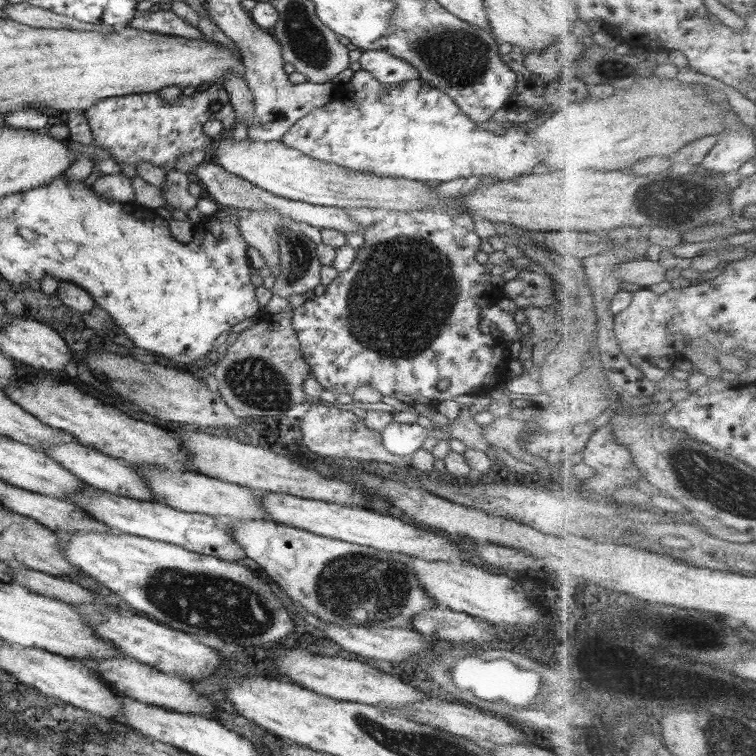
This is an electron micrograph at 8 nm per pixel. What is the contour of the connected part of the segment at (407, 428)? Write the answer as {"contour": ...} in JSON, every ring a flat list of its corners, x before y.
{"contour":[[392,421,382,430,382,446,396,456,410,457,422,448,424,439,429,436,442,438,442,434,434,434,419,423,400,423]]}

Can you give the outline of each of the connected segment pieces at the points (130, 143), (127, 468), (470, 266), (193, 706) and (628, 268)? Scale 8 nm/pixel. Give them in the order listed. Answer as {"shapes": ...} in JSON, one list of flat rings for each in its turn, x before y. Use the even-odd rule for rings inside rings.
{"shapes":[[[220,83,189,96,182,93,170,101,158,96,156,92,102,99,83,113,95,139,94,145,108,151,115,164,121,166,124,163,146,161,166,171,176,169,184,153,196,150,211,152,216,138,202,131,205,122,220,120,224,128,221,133,230,133,237,123,236,111,232,108,228,91]],[[76,441,68,442,68,444,64,443,45,446,45,448,41,448,40,450,46,455,54,458,54,460,58,460,60,464,64,464,64,468,68,468,68,470,76,474,82,482,86,482,86,484,90,486,108,491,112,494,127,496,132,499,145,501,156,500,156,498,152,496,152,490,146,486,144,478,122,459,101,454]],[[440,201,432,207,424,207,424,209,415,211,386,211,386,216,382,221,367,226,362,232,364,236,364,245,357,250,356,259,352,266,341,272,339,275,328,284,326,291,321,296,315,296,313,299,306,300,305,304,294,308,292,313,292,326,298,334,298,340,301,346,303,359,308,363,314,379,323,387,336,394,351,394,362,387,362,385,371,385,377,389,380,394,396,398,408,406,416,404,424,404,429,406,437,406,443,401,452,401,454,397,461,394,467,395,482,395,490,393,494,390,490,384,492,378,500,380,500,376,505,375,507,379,508,362,511,357,507,355,508,345,500,344,500,340,492,337,491,333,485,334,478,329,480,324,480,307,482,305,497,304,504,296,502,288,494,286,490,282,491,273,483,264,480,264,475,258,475,254,480,251,480,238,474,233,474,222,476,218,472,216,472,212,462,211,446,211,448,203],[448,379,450,387,447,390,440,391,436,385,439,380]],[[130,657,82,659,78,661,82,662,90,671,96,672,120,697,128,697,142,703,184,714,196,715,212,712,210,700,200,696,200,694,196,694,192,686,190,686,190,681,184,680,179,674,160,672,156,668,142,664]],[[647,258,632,259,625,262,619,272,619,277,623,281,639,284,645,288,664,282,666,276,668,276,668,268,662,266,662,259,659,261]]]}

